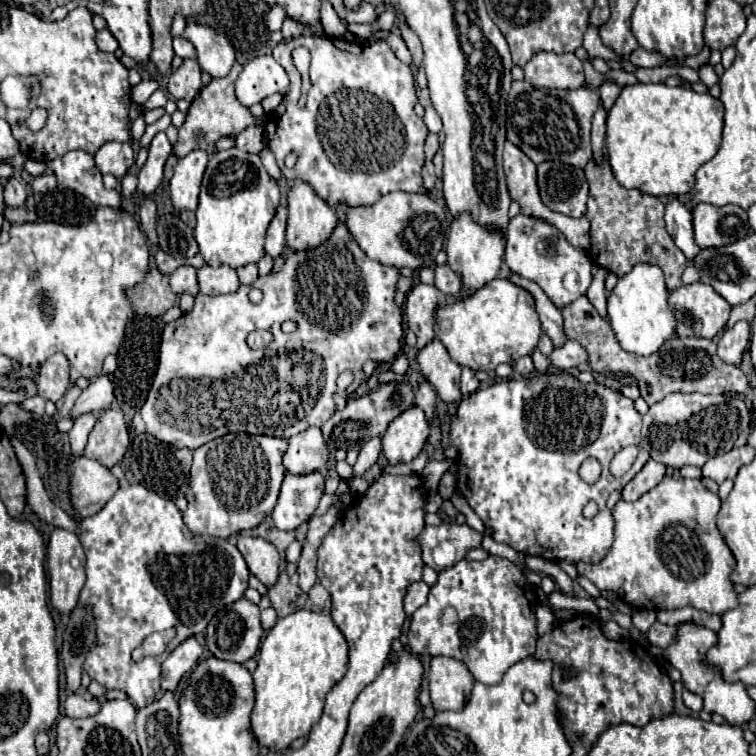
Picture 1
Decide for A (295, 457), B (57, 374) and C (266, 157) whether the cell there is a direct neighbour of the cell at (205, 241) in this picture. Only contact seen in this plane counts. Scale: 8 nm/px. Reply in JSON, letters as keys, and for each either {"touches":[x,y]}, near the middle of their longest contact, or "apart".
{"A":"apart","B":"apart","C":{"touches":[266,169]}}

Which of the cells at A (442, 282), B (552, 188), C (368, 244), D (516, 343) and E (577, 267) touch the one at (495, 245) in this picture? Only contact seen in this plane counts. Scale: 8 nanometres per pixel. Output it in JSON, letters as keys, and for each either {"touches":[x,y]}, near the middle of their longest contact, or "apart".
{"A":{"touches":[457,277]},"B":"apart","C":{"touches":[446,233]},"D":{"touches":[476,291]},"E":{"touches":[504,250]}}

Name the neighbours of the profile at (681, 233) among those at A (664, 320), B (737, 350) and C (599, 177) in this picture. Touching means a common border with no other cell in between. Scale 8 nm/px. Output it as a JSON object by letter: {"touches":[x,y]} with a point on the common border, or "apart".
{"A":"apart","B":"apart","C":{"touches":[671,236]}}

